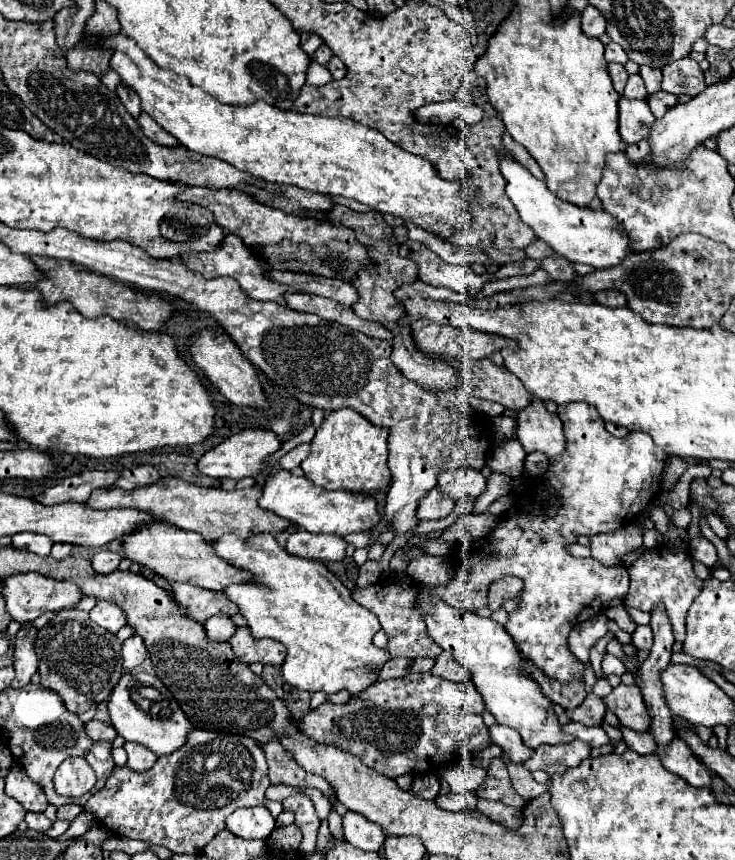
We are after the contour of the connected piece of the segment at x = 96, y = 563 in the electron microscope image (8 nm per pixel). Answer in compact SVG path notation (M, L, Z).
M102 550L102 552L94 554L92 566L94 566L94 570L96 570L98 574L110 574L110 572L114 572L114 570L118 568L120 560L122 560L120 554L110 552L110 550Z

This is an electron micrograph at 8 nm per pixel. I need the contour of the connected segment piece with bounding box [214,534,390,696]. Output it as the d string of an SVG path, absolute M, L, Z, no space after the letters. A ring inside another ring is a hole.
M226 534L218 542L214 542L214 548L216 554L222 556L226 562L250 570L258 580L256 584L254 582L232 584L226 588L224 594L234 604L238 604L240 614L248 620L254 638L272 638L288 648L282 674L290 686L306 692L326 692L326 694L348 690L352 696L356 696L358 692L364 692L378 680L378 670L390 658L386 650L380 650L372 644L374 634L380 630L380 622L370 610L362 608L352 600L350 590L322 562L290 556L286 550L278 546L272 534L256 534L250 540Z

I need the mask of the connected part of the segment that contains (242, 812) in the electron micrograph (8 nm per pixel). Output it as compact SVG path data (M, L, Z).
M266 806L238 808L226 818L226 828L244 840L266 840L276 828L276 820Z

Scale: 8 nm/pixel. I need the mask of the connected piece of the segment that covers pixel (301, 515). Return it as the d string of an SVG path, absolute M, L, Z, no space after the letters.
M276 470L262 492L260 506L270 510L312 534L336 534L348 536L352 532L368 532L380 522L378 502L370 494L356 494L348 490L324 490L314 486L306 478L292 476L288 470Z

